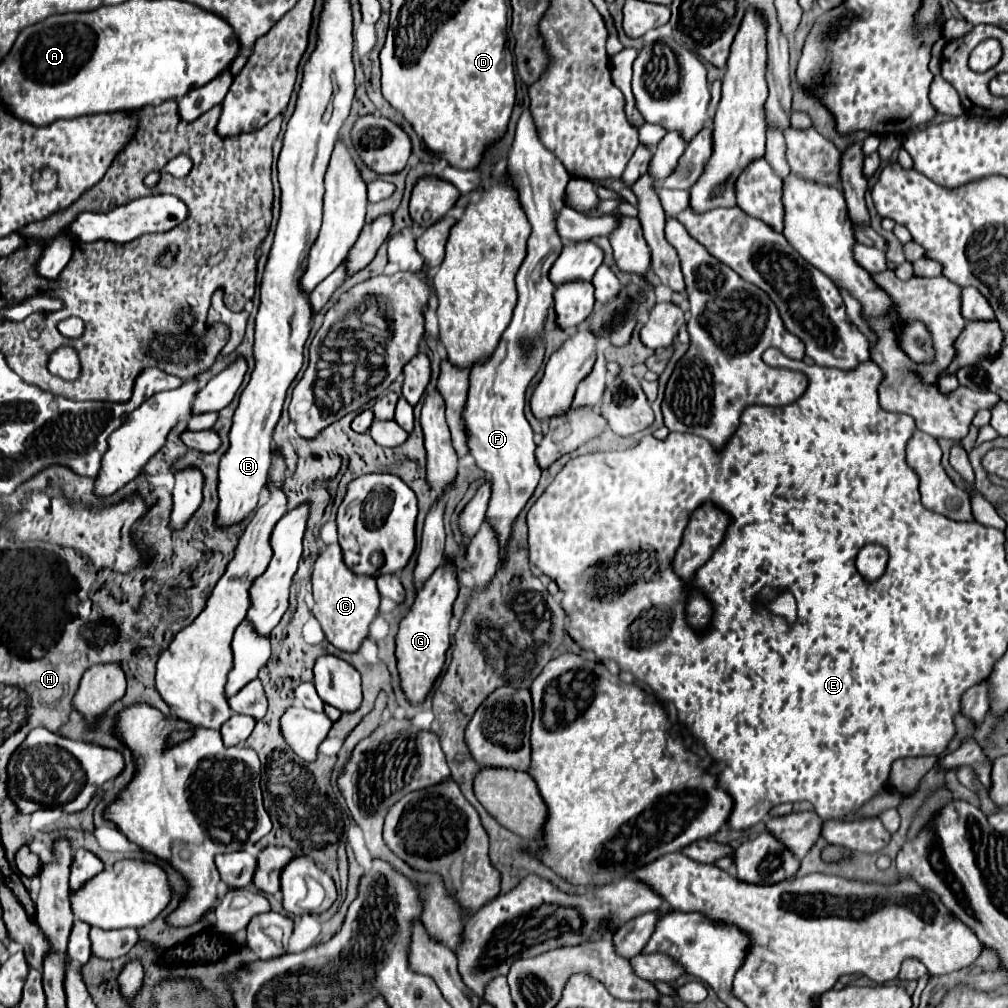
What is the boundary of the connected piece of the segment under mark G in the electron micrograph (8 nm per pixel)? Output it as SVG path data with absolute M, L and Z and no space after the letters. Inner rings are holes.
M443 563L433 577L423 585L423 589L417 593L417 599L411 607L411 611L403 617L397 633L397 671L399 671L399 687L405 693L407 701L411 705L417 705L425 701L429 695L435 679L443 671L445 665L445 653L451 645L451 633L449 633L449 621L451 621L451 605L459 593L457 585L457 573L455 567L449 563Z

